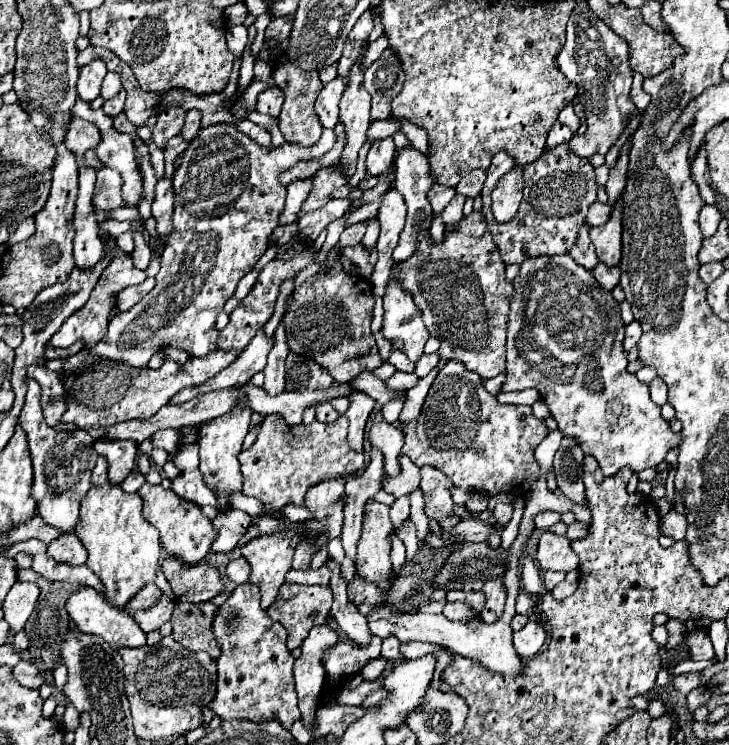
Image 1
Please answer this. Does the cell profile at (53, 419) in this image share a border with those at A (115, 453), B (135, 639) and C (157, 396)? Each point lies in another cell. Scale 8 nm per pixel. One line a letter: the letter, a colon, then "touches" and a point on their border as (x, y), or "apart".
A: apart
B: apart
C: touches (67, 405)

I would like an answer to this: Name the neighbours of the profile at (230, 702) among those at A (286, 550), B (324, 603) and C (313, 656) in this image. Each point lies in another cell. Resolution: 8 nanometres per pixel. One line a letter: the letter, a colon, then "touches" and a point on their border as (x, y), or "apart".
A: touches (260, 594)
B: touches (282, 625)
C: touches (295, 690)

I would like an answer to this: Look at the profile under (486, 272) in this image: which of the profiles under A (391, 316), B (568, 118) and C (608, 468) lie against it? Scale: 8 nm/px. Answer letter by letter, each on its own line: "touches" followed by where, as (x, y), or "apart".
A: touches (413, 300)
B: apart
C: touches (506, 326)

